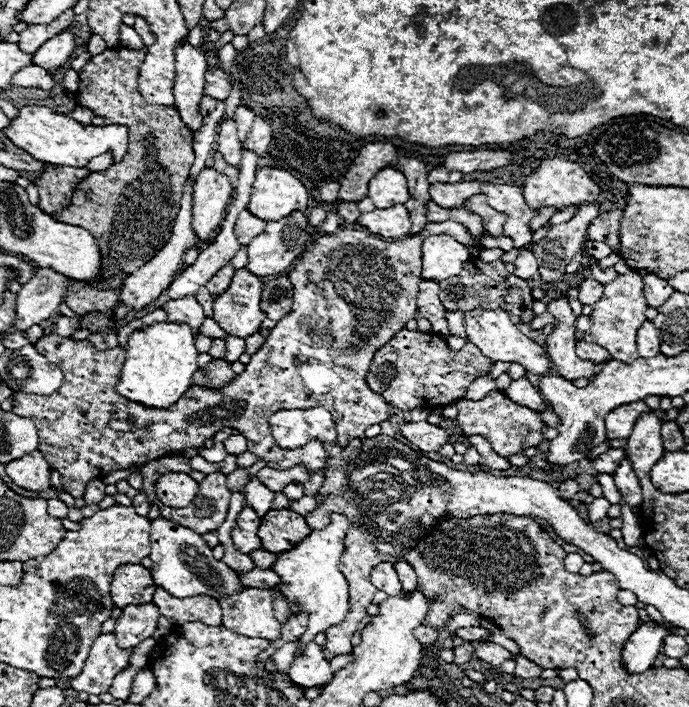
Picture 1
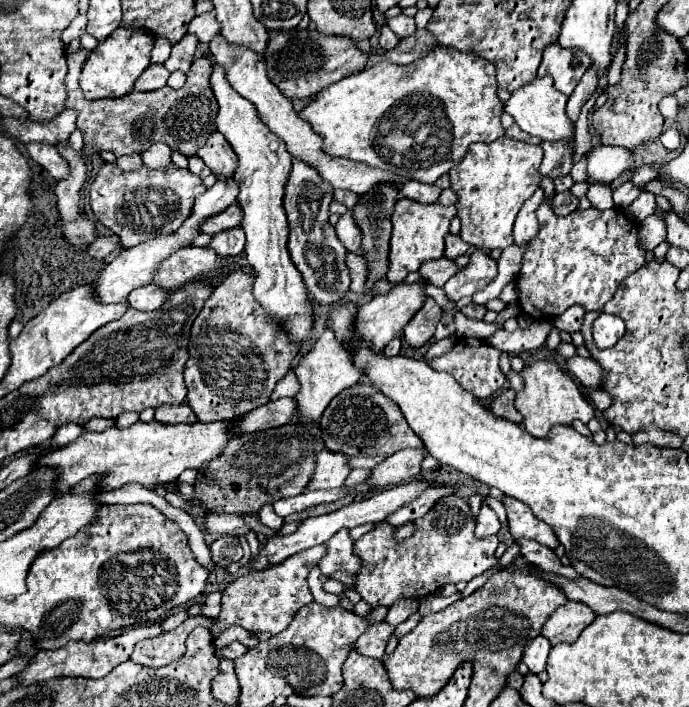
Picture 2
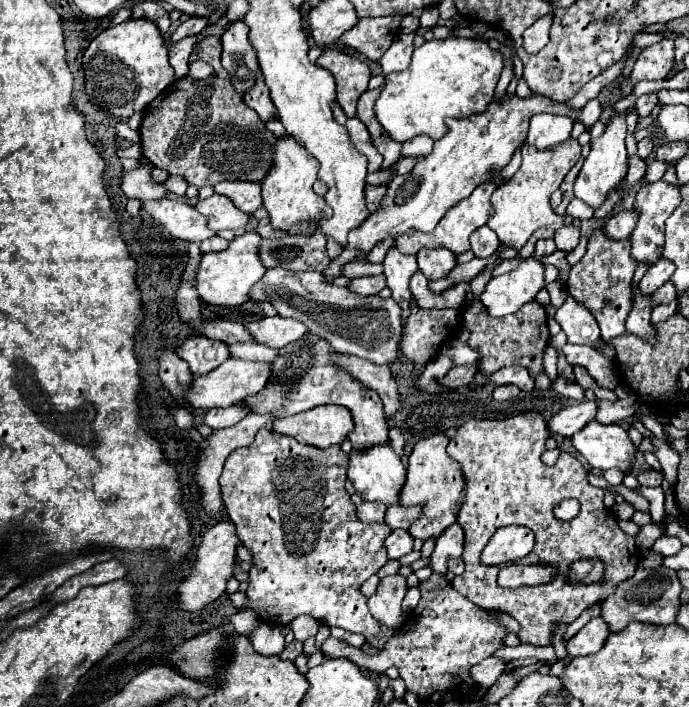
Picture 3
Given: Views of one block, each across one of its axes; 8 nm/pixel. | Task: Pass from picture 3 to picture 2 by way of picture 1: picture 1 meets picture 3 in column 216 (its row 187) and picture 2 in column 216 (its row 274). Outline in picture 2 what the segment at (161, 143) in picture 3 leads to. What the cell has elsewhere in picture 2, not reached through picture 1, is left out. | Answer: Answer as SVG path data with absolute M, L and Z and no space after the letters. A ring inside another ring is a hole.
M80 48L66 56L68 60L68 100L66 108L78 110L76 126L84 132L84 148L94 152L112 150L116 156L144 152L154 142L166 142L170 148L178 148L186 156L196 154L196 150L208 140L212 134L212 126L216 126L216 98L210 86L212 74L212 60L200 58L192 64L192 72L188 74L186 86L180 90L174 88L160 88L152 92L130 92L120 98L106 98L106 100L86 100L80 86L78 86L78 72L82 70L88 52Z

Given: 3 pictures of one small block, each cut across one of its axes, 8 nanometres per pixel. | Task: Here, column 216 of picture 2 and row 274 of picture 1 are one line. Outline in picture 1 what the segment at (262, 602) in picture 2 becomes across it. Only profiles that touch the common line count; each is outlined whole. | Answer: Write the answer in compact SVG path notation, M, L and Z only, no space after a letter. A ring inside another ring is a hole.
M634 272L630 274L616 274L616 278L610 284L604 284L604 296L592 304L592 326L586 330L584 340L592 344L600 344L602 348L608 348L610 356L630 364L638 358L636 352L636 332L640 324L644 322L644 310L646 310L646 300L642 294L642 278Z

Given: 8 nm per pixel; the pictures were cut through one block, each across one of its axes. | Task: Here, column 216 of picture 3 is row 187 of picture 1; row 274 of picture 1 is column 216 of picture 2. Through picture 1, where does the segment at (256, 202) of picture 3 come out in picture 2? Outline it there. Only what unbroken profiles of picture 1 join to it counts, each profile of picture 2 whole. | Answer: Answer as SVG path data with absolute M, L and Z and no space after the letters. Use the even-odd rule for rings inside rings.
M214 132L204 146L200 146L198 156L204 160L204 164L216 174L216 176L232 176L238 160L236 154L232 152L232 146L220 132Z

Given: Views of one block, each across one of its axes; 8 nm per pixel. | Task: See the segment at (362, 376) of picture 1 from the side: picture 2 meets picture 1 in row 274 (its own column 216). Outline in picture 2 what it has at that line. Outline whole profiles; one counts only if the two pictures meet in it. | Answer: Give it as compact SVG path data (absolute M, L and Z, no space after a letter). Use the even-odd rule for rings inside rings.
M232 270L224 276L224 280L214 288L212 296L204 304L202 312L198 314L192 336L190 336L190 358L186 362L184 380L188 388L188 406L194 410L196 418L200 422L218 422L218 420L234 420L250 410L264 406L270 402L270 394L276 388L278 380L286 376L286 372L292 368L294 358L300 352L300 344L296 344L276 320L268 320L264 316L264 310L260 308L260 302L252 296L252 284L254 276L246 274L242 270Z

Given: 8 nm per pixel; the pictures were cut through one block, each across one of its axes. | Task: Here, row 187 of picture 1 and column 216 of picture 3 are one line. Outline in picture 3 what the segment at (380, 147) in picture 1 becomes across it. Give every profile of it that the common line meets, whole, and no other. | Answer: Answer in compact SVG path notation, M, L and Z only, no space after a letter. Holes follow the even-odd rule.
M194 336L194 338L188 338L178 348L178 356L188 362L194 376L202 376L218 368L230 356L230 352L224 342L210 340L204 336Z

